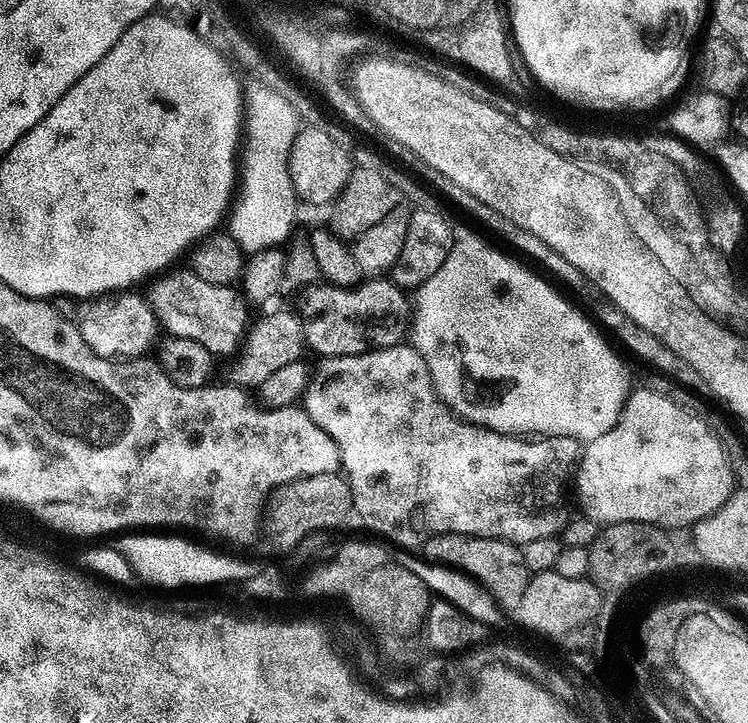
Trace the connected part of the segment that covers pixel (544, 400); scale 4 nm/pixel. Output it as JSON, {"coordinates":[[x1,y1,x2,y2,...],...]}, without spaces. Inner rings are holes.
{"coordinates":[[472,232,465,236,457,235,452,241,450,254,446,254,446,262,442,262,442,266,438,266,438,270,434,270,434,274,430,274,430,278,426,278,426,282,422,282,419,288,415,289,414,307,410,312,410,343,426,362,432,386,445,408,449,408,461,420,501,432,504,436,565,436,581,442,602,438,606,430,616,425,624,403,628,401,630,385,624,377,624,364,616,357,615,350,596,333,595,326,566,297,559,296,538,273,531,272,526,265,519,264,516,260,511,260,506,253,491,248,482,237,475,236]]}

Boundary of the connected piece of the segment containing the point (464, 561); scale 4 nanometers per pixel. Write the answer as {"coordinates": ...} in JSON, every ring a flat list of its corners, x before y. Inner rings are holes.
{"coordinates":[[447,532,425,540,422,545,422,556,437,564,456,568,475,579,505,613,515,613,522,602,522,594,526,594,530,573,526,562,523,561,521,549,517,545,507,544,504,540]]}

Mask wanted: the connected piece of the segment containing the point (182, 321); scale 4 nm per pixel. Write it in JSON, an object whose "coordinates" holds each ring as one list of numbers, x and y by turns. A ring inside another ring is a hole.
{"coordinates":[[191,270,176,271,165,271,147,285,146,299,156,316,157,325,167,335,202,342,202,346,206,346,213,357,235,353,250,324,248,312,244,309,245,301,238,294,236,297,236,290,227,284,214,286,214,282,198,278,198,274]]}

